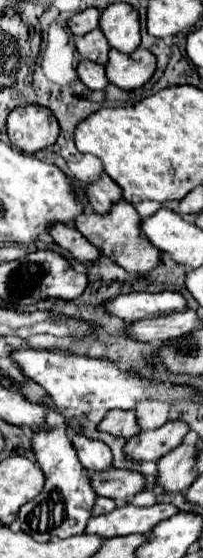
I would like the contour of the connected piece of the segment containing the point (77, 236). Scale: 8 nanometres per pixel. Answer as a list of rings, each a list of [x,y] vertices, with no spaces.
[[[56,223],[52,229],[50,229],[50,235],[52,235],[52,239],[62,247],[62,249],[66,249],[66,251],[70,251],[72,253],[72,257],[76,259],[76,261],[80,261],[80,263],[86,263],[86,261],[90,261],[90,263],[94,263],[94,261],[98,261],[98,257],[100,257],[100,251],[76,229],[76,227],[68,227],[68,225],[60,225],[60,223]]]

